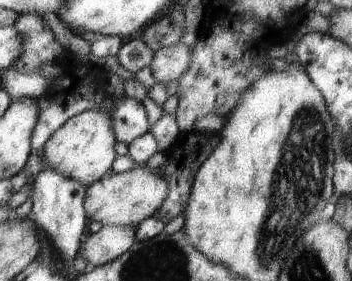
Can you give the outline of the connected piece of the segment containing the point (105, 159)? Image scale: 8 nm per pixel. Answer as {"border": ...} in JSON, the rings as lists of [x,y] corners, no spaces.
{"border":[[[93,108],[72,116],[48,139],[43,151],[44,169],[55,168],[86,186],[99,181],[115,162],[113,119],[104,108]]]}

